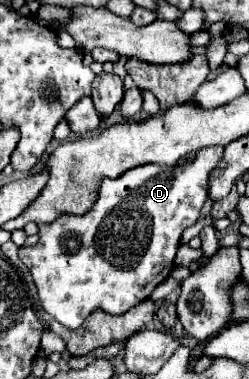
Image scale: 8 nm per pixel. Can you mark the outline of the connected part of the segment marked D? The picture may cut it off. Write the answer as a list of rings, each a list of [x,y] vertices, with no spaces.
[[[204,148],[204,152],[198,152],[196,158],[186,164],[144,164],[124,172],[116,180],[104,178],[100,196],[90,212],[84,216],[64,214],[52,224],[42,224],[38,232],[38,244],[22,246],[20,260],[34,278],[44,310],[62,326],[76,330],[92,310],[104,310],[112,316],[118,316],[142,300],[148,300],[152,290],[170,276],[182,232],[200,218],[200,210],[208,198],[208,178],[210,172],[220,164],[222,152],[224,148]]]

